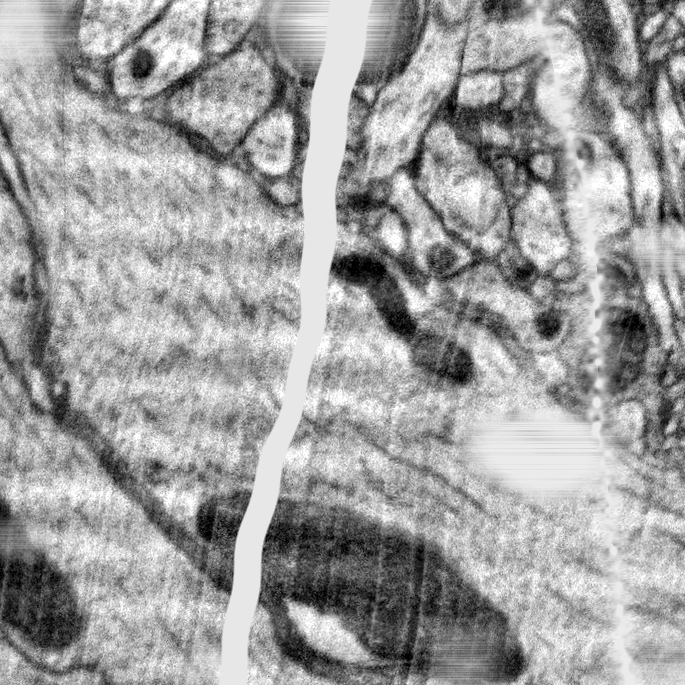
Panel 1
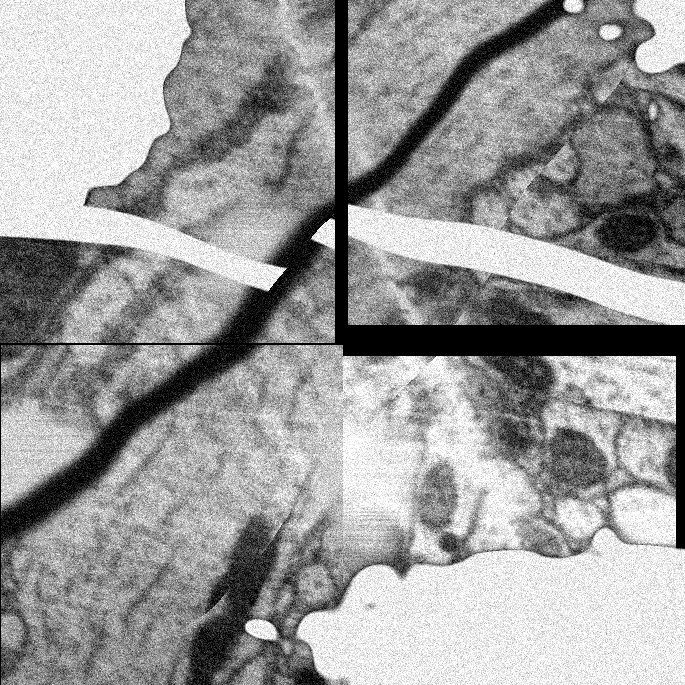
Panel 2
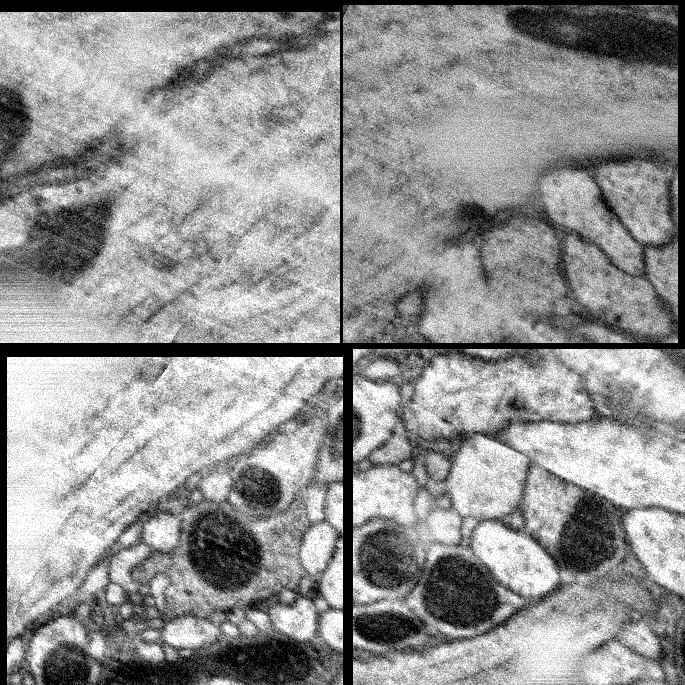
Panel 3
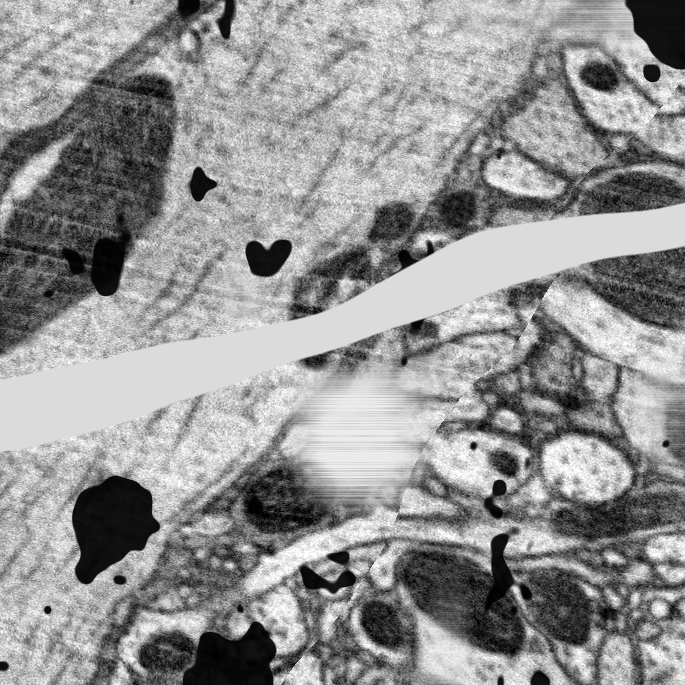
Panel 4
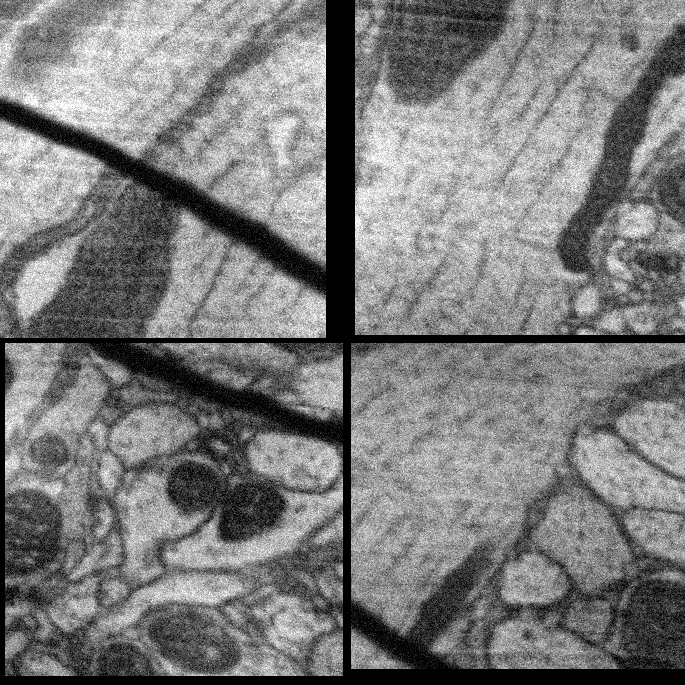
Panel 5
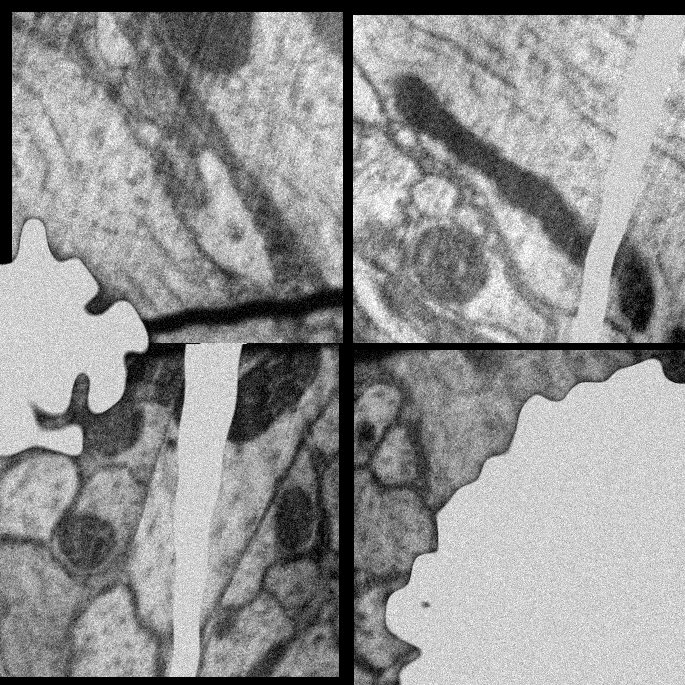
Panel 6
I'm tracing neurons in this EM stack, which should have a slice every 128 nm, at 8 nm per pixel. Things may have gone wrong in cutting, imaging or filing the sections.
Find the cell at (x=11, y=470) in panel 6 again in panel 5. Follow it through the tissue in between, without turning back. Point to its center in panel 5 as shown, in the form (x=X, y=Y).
(x=297, y=461)

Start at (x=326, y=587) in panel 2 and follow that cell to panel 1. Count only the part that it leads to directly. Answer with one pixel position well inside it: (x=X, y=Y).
(x=629, y=418)

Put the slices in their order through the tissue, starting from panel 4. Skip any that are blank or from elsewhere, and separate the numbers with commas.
4, 1, 5, 3, 2, 6

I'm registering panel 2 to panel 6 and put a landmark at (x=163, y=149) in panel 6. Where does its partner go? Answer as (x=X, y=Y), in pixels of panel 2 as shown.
(x=177, y=269)

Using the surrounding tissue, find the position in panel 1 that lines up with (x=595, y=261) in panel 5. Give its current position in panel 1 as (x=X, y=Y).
(x=664, y=459)

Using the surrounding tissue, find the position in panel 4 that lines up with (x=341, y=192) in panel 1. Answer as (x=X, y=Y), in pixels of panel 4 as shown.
(x=466, y=202)

